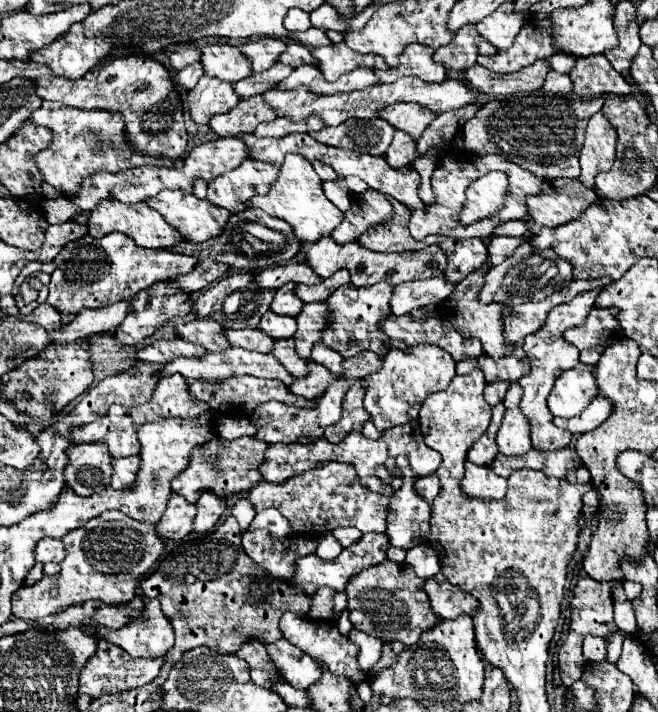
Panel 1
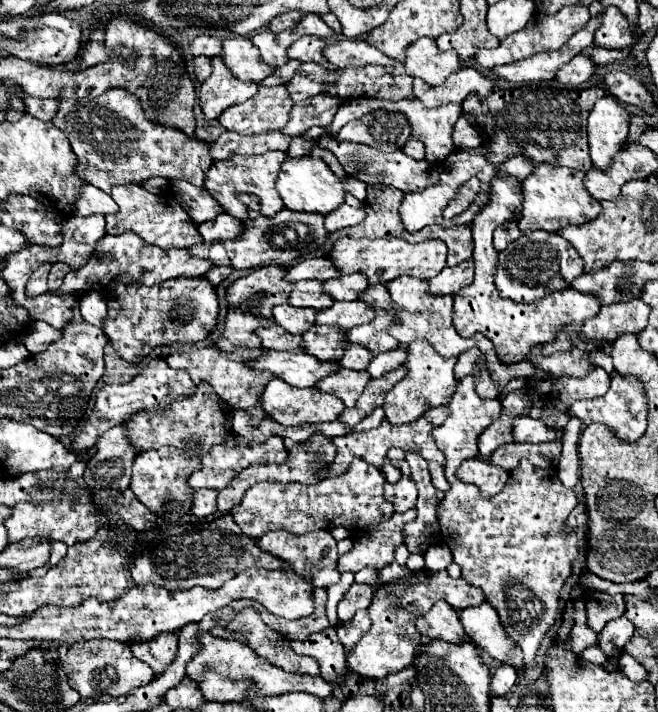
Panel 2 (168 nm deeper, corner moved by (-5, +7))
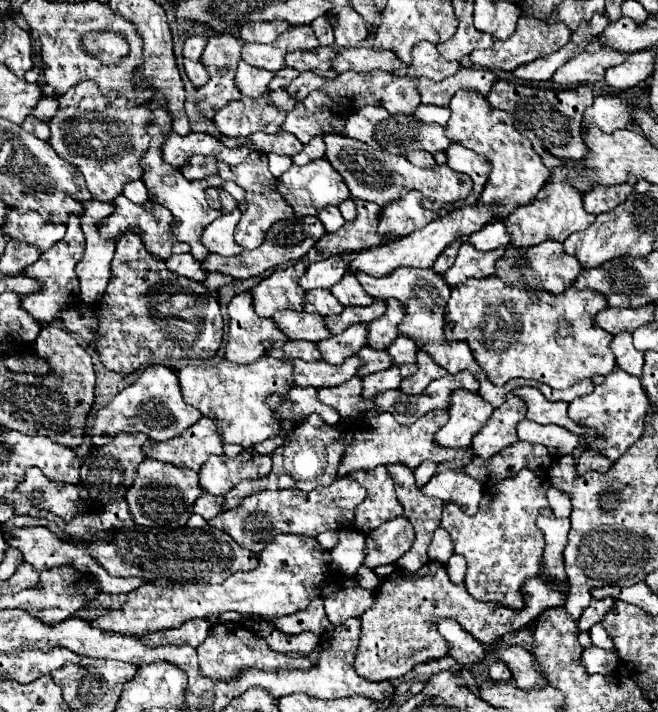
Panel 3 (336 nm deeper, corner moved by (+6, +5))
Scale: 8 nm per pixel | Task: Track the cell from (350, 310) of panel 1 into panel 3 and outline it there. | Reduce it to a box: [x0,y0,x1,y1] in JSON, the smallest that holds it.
[367,298,405,350]

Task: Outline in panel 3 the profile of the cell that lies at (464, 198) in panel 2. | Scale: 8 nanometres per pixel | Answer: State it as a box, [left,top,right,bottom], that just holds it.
[323,134,473,212]

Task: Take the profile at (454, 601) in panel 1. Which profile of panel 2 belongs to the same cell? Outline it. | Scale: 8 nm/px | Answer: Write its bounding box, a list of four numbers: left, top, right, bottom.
[460,602,524,672]

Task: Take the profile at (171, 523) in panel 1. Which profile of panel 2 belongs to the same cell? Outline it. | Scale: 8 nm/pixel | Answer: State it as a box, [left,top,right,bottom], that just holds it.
[192,490,216,518]

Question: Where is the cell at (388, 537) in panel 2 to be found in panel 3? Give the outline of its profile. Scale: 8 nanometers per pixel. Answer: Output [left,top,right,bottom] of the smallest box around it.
[363,516,415,568]

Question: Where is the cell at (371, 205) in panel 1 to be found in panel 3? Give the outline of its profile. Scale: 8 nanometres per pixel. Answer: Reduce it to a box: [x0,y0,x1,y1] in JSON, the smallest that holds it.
[317,206,345,232]

